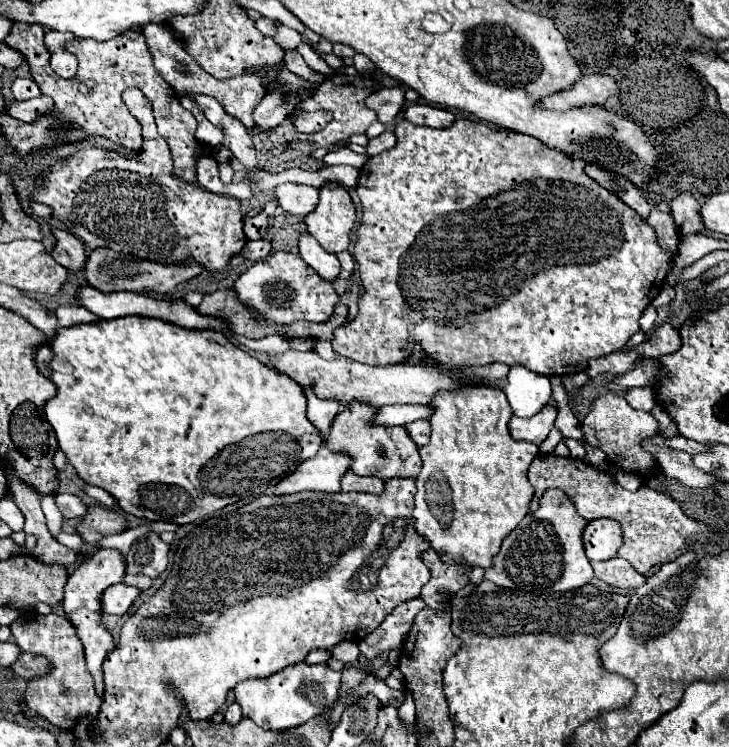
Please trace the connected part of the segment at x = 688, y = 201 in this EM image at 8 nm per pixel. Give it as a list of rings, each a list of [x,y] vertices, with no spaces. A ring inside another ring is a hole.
[[[687,192],[677,194],[671,202],[671,212],[679,234],[691,234],[703,230],[703,224],[699,222],[699,202],[691,194]]]

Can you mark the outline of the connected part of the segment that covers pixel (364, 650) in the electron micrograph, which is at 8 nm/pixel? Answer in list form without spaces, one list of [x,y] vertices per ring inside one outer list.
[[[421,596],[399,604],[399,606],[385,618],[385,622],[383,622],[375,632],[371,632],[371,636],[367,636],[367,638],[359,644],[361,654],[371,660],[371,658],[379,656],[381,652],[399,650],[401,644],[403,644],[403,640],[407,638],[411,626],[413,626],[413,620],[415,620],[417,612],[423,610],[423,608],[425,608],[425,602],[423,602]]]

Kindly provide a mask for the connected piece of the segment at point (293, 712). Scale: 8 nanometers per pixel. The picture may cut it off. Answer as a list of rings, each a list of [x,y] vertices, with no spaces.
[[[295,664],[283,668],[267,678],[251,678],[235,686],[235,700],[243,710],[245,718],[251,718],[263,730],[289,730],[309,722],[311,718],[323,714],[339,696],[341,672],[333,672],[325,664]]]

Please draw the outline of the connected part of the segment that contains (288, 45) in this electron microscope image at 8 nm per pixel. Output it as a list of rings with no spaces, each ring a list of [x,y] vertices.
[[[279,24],[279,26],[277,26],[277,32],[275,32],[275,36],[273,36],[273,40],[275,40],[281,48],[285,48],[285,50],[295,50],[297,44],[299,44],[303,38],[301,38],[299,32],[295,32],[295,30],[291,30],[291,28]]]

